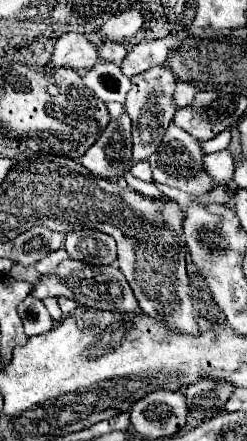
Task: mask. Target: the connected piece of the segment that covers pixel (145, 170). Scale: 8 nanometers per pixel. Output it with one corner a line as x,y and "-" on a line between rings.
139,161
137,165
131,167
131,173
143,181
151,181
151,167
147,161

